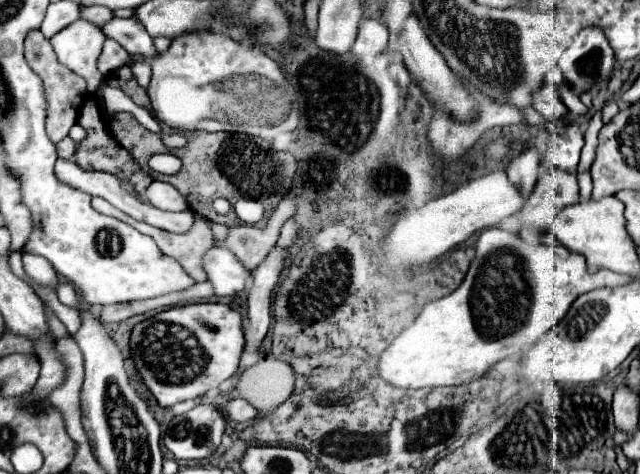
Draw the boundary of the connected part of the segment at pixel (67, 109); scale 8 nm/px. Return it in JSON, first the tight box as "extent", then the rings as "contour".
{"extent":[25,31,87,143],"contour":[[[31,31],[25,39],[25,59],[29,63],[29,67],[41,77],[43,87],[45,87],[45,97],[49,101],[49,113],[47,113],[47,135],[53,143],[61,141],[63,137],[67,137],[71,125],[77,121],[79,109],[87,99],[87,83],[83,81],[83,77],[71,73],[67,67],[59,65],[55,51],[51,49],[51,43],[39,33],[39,31]]]}

